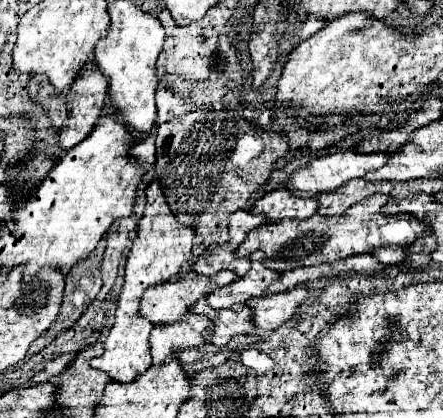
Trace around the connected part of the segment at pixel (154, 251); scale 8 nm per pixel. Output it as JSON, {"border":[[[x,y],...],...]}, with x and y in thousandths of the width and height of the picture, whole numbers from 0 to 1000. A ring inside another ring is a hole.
{"border":[[[345,433],[327,452],[327,467],[332,467],[332,495],[327,495],[327,510],[323,510],[323,519],[309,538],[309,572],[296,591],[291,615],[287,615],[282,677],[278,677],[269,720],[264,720],[260,773],[246,787],[242,811],[233,816],[237,844],[228,854],[205,859],[205,878],[223,883],[223,888],[237,888],[264,916],[291,916],[314,892],[323,892],[332,878],[341,878],[336,801],[341,801],[345,778],[314,754],[318,706],[332,696],[332,687],[377,677],[377,672],[386,672],[391,663],[404,658],[409,639],[431,615],[436,572],[440,572],[440,548],[436,543],[413,543],[395,529],[395,514],[386,510],[381,490],[377,490],[377,476],[372,476],[354,433]],[[273,854],[282,864],[273,864]]]}

